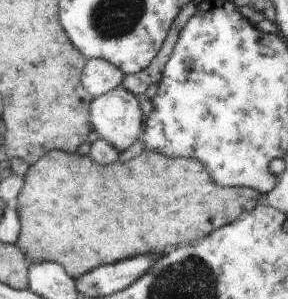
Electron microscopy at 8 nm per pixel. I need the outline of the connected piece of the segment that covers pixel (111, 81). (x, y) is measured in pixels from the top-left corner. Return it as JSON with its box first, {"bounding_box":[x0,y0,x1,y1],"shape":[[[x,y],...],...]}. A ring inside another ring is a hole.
{"bounding_box":[82,58,124,98],"shape":[[[88,58],[86,70],[82,73],[83,85],[93,98],[118,88],[123,79],[124,73],[119,66],[100,58]]]}

